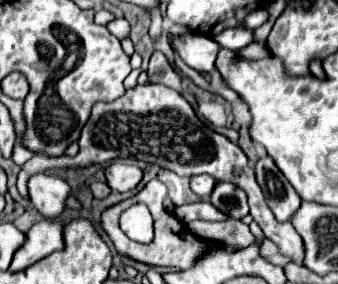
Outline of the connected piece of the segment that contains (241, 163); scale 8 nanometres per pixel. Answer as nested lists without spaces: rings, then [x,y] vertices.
[[[138,84],[126,94],[114,102],[96,102],[92,106],[92,114],[84,128],[80,130],[78,138],[78,154],[74,158],[60,156],[60,158],[48,158],[44,154],[36,154],[30,158],[20,174],[18,174],[18,192],[24,200],[28,198],[26,180],[32,174],[50,170],[50,168],[86,168],[92,164],[102,164],[114,158],[134,158],[150,164],[158,164],[160,168],[172,170],[178,176],[196,176],[196,174],[208,174],[216,180],[226,180],[236,184],[248,194],[248,206],[252,218],[260,224],[264,236],[272,240],[280,252],[292,258],[292,262],[302,264],[304,248],[298,232],[290,222],[278,222],[272,216],[272,210],[268,208],[262,190],[254,178],[252,168],[248,168],[248,158],[242,152],[242,148],[234,142],[230,142],[226,136],[216,134],[212,128],[206,128],[202,120],[196,116],[190,102],[176,90],[164,86],[164,84]]]

